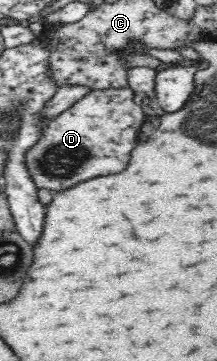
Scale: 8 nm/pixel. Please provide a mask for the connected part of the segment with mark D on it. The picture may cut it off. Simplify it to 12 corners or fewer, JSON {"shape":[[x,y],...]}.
{"shape":[[131,87],[92,90],[25,157],[55,194],[125,170],[146,122]]}

